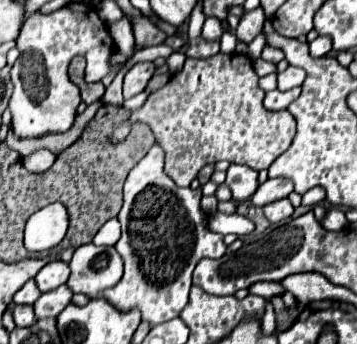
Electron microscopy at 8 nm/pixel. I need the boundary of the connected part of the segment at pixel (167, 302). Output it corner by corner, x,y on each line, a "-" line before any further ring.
154,143
144,159
132,167
124,183
124,205
118,213
122,237
116,249
124,261
124,277
102,297
120,311
138,309
150,327
180,315
188,303
192,271
202,257
218,259
226,253
222,235
208,229
208,217
200,209
200,189
178,187
164,173
164,149

